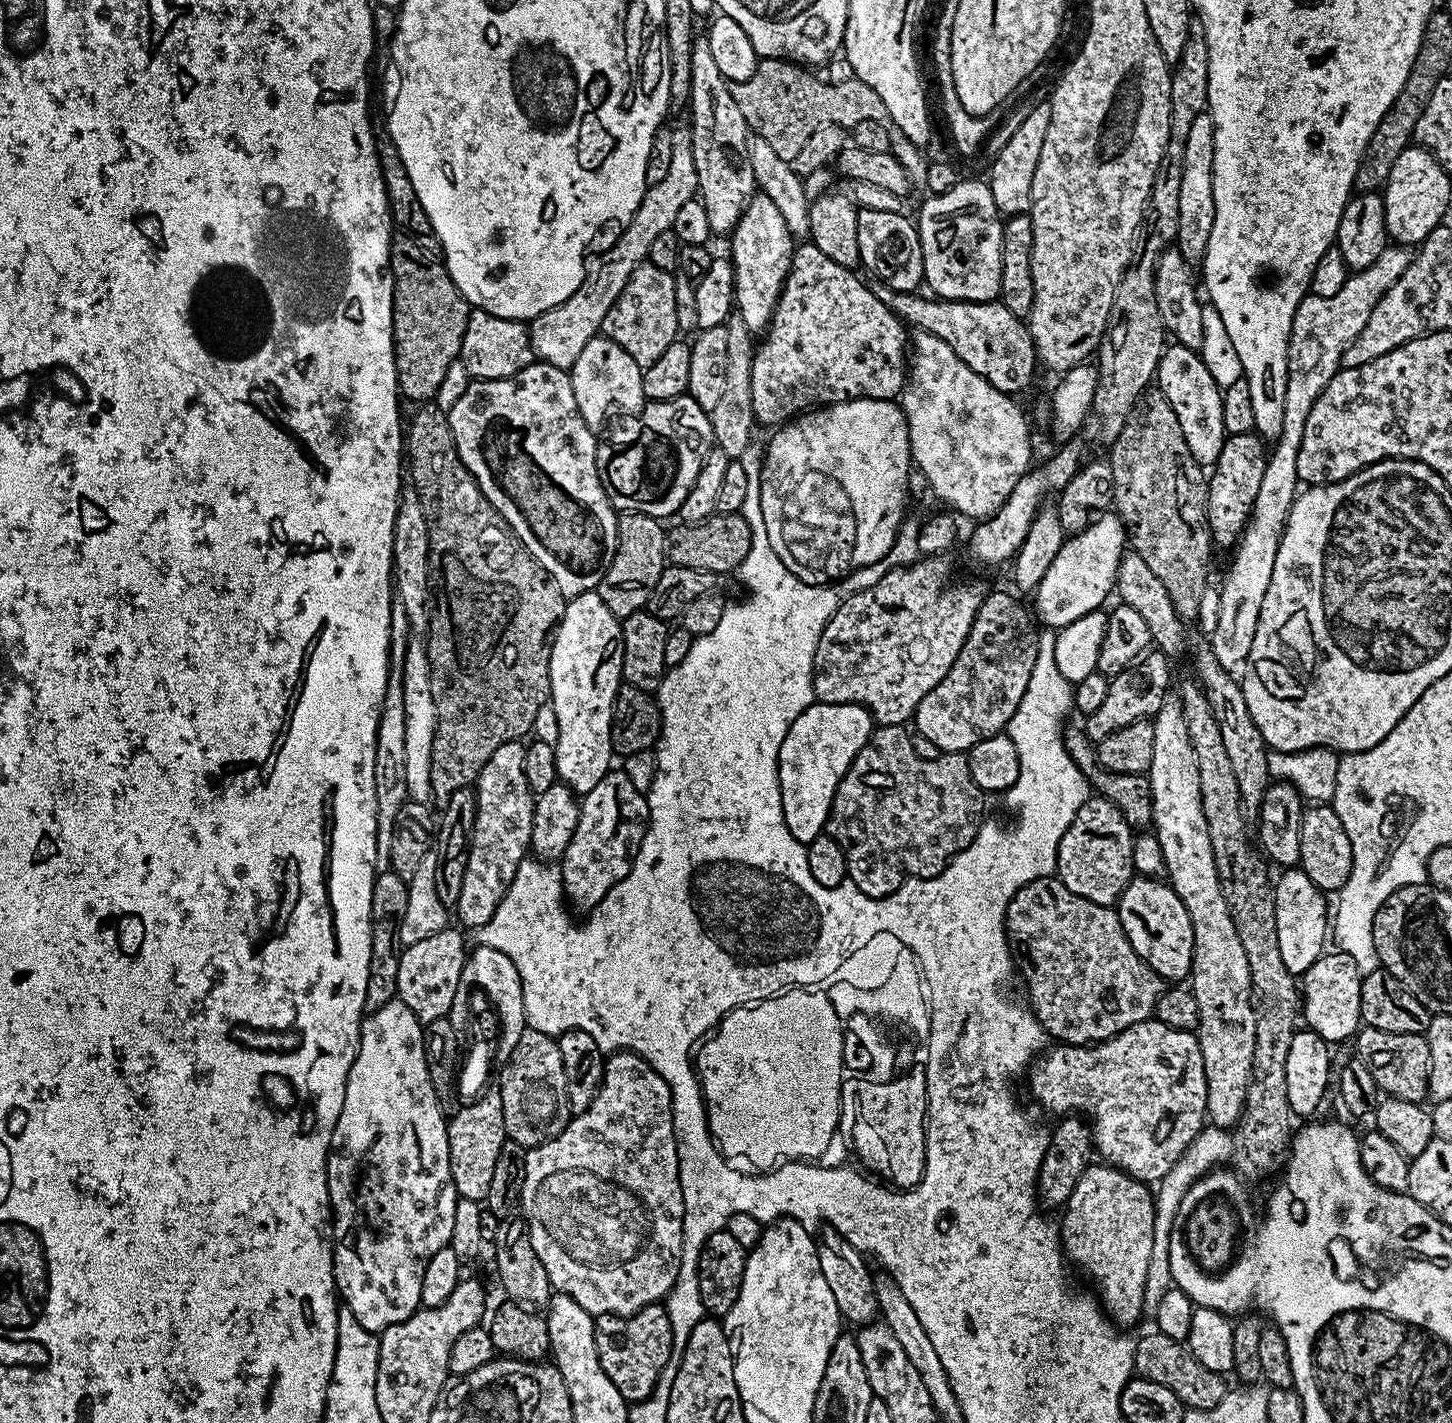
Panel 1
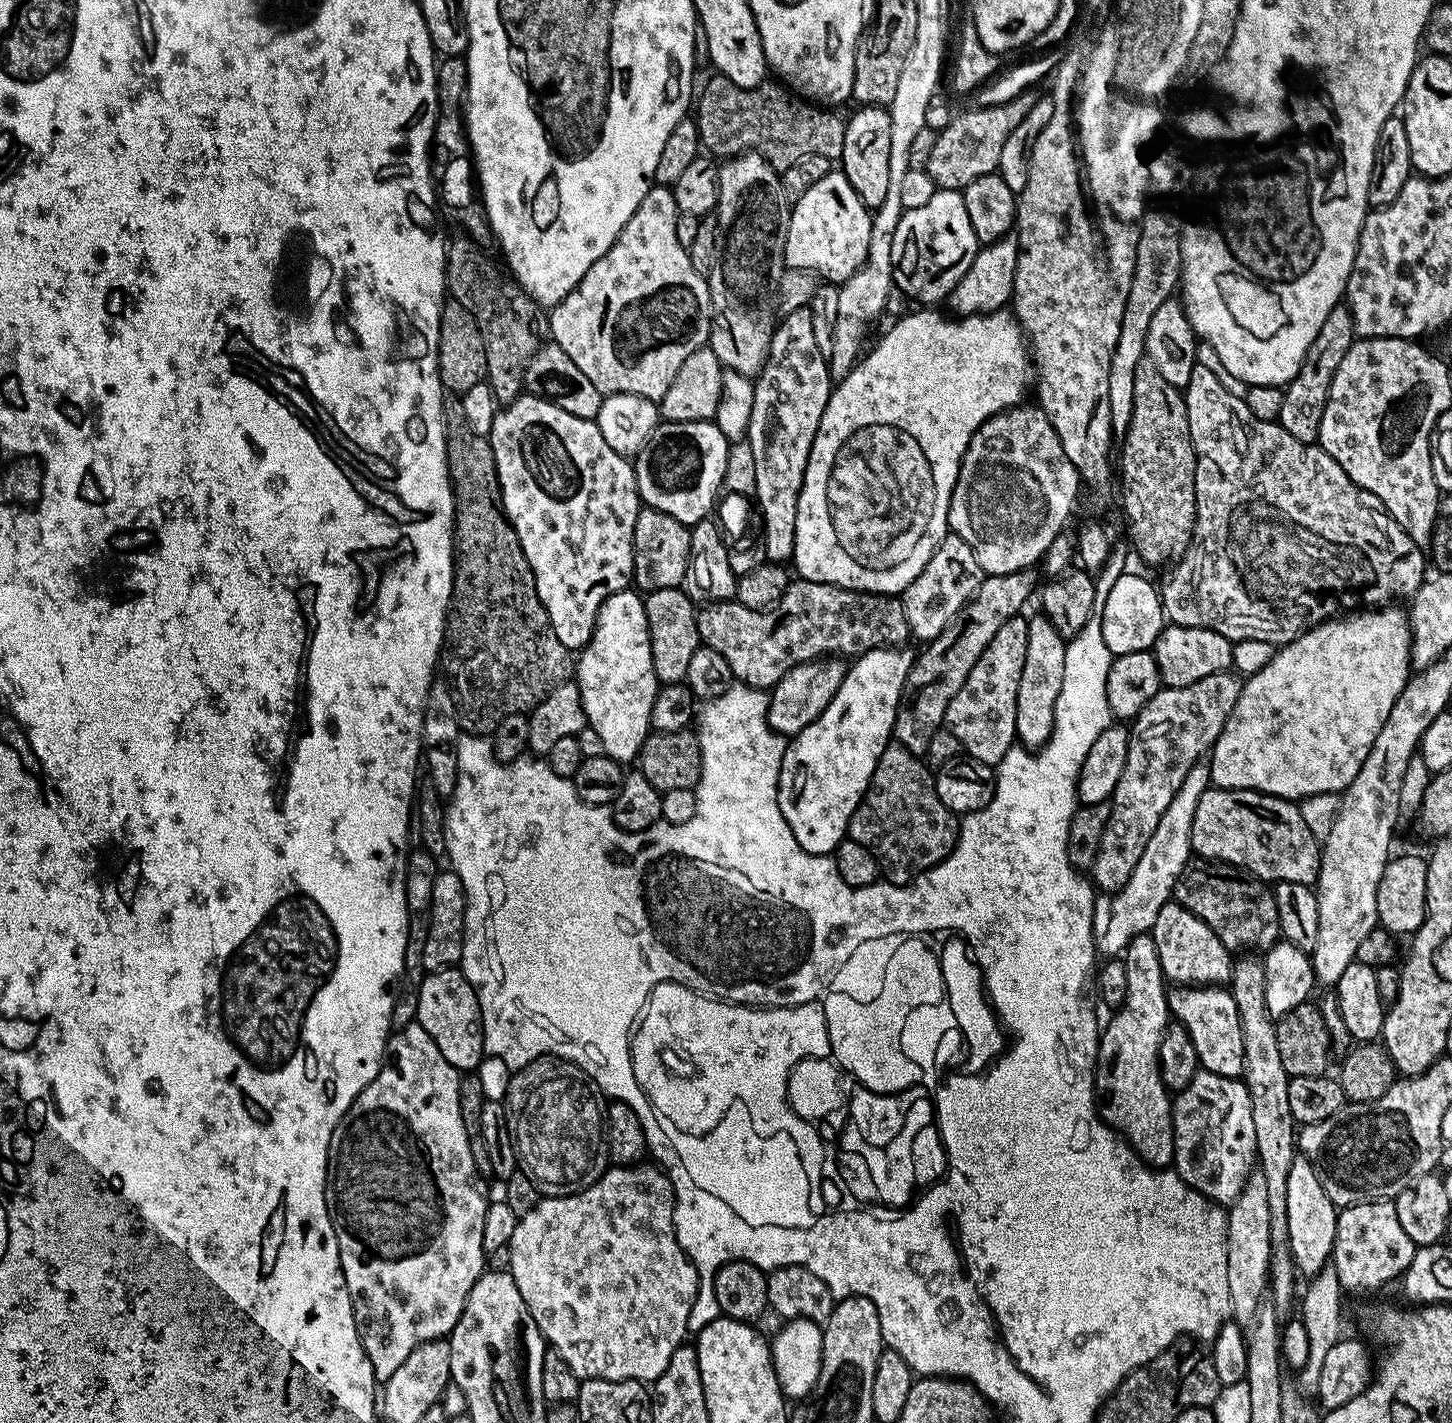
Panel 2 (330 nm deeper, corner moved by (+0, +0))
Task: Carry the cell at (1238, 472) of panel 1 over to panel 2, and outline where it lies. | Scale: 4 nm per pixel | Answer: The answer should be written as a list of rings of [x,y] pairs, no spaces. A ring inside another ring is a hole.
[[[1341,302],[1326,314],[1326,322],[1322,322],[1322,330],[1318,330],[1318,338],[1310,342],[1310,350],[1293,380],[1289,380],[1284,388],[1282,410],[1278,423],[1298,442],[1316,444],[1320,439],[1322,414],[1326,410],[1326,402],[1330,394],[1330,386],[1334,382],[1334,374],[1338,374],[1338,366],[1342,366],[1342,358],[1357,340],[1356,326],[1347,303]]]

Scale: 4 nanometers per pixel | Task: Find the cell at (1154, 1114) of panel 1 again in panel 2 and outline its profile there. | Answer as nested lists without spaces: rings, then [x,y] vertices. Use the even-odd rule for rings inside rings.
[[[1197,1070],[1189,1085],[1175,1093],[1172,1102],[1172,1125],[1176,1151],[1174,1171],[1194,1191],[1204,1195],[1205,1200],[1215,1200],[1221,1206],[1231,1205],[1238,1198],[1256,1160],[1254,1114],[1250,1114],[1250,1094],[1243,1079],[1226,1078],[1213,1072]]]

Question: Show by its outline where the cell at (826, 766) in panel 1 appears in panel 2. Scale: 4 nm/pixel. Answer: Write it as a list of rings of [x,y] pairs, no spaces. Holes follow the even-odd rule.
[[[908,646],[875,648],[855,657],[844,673],[842,686],[838,686],[826,710],[822,710],[820,717],[810,722],[806,730],[788,740],[788,749],[780,767],[778,802],[802,850],[815,856],[826,856],[835,853],[837,846],[848,836],[850,818],[868,789],[868,783],[882,758],[882,750],[893,739],[892,727],[913,659],[914,652]]]

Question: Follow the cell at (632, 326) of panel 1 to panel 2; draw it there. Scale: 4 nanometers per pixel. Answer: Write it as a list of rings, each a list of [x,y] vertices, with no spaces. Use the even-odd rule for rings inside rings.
[[[671,187],[649,188],[646,198],[642,198],[630,222],[622,226],[610,250],[586,270],[582,282],[578,282],[560,304],[551,305],[552,317],[546,320],[547,331],[548,328],[552,331],[551,339],[570,354],[578,370],[582,370],[604,396],[621,392],[659,402],[662,394],[670,390],[670,382],[674,382],[682,362],[686,362],[694,350],[708,344],[714,319],[708,281],[694,270],[687,248],[678,242],[674,227],[676,213]]]

